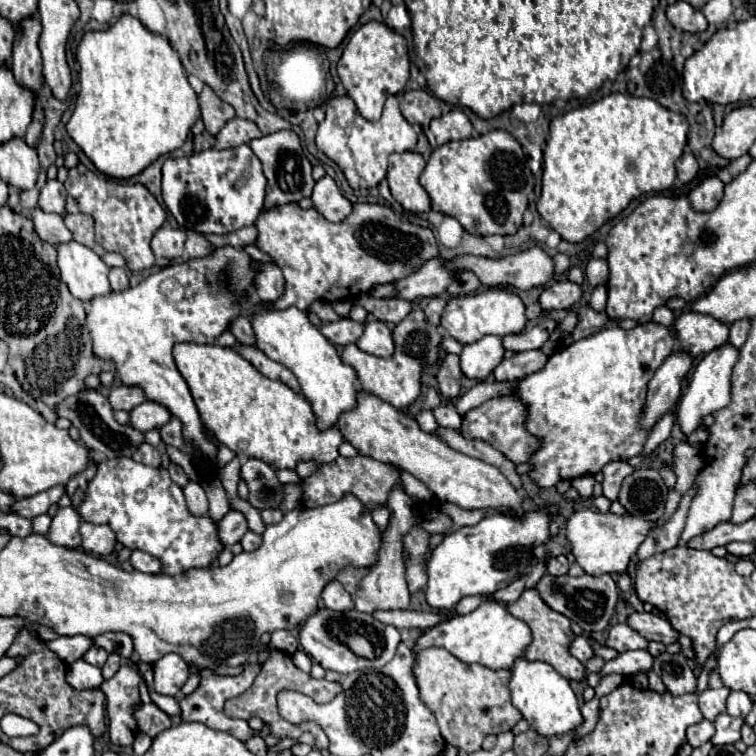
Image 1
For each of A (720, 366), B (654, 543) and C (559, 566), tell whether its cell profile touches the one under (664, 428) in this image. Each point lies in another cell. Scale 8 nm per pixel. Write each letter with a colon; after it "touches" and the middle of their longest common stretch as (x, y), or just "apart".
A: touches (674, 415)
B: apart
C: apart

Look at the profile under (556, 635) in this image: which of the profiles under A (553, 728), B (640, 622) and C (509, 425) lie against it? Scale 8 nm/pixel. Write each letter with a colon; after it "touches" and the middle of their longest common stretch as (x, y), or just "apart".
A: touches (547, 664)
B: apart
C: apart

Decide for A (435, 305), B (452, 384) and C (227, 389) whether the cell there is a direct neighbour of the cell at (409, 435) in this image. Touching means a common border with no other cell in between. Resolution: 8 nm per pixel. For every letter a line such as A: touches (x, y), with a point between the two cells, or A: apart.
A: apart
B: apart
C: touches (340, 432)

